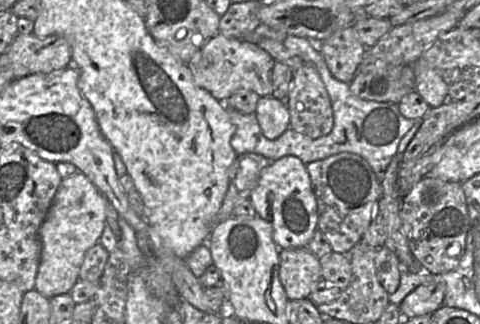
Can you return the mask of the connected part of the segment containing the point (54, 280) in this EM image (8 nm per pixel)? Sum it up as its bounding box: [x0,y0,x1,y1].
[35,171,108,299]

